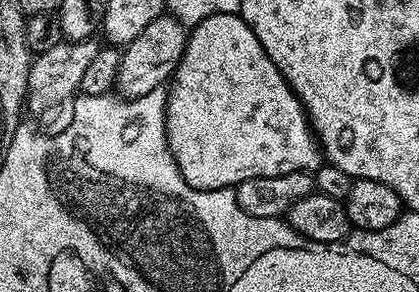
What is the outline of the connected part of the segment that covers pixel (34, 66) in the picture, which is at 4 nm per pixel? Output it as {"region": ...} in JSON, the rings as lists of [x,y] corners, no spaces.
{"region":[[[96,39],[66,42],[62,40],[47,51],[38,53],[30,63],[28,72],[28,92],[26,94],[26,111],[37,120],[49,116],[51,123],[58,127],[66,126],[73,119],[73,103],[80,86],[85,69],[101,48]]]}

